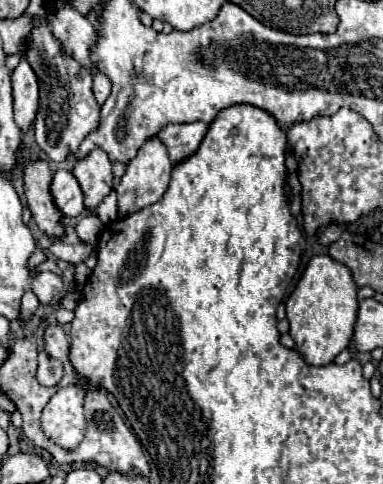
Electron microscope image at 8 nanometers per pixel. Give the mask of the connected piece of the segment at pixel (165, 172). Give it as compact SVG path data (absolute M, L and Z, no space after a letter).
M157 137L151 139L151 141L147 141L139 149L137 157L127 163L127 173L121 177L119 185L115 187L119 217L127 217L129 213L135 213L137 209L145 209L145 207L157 203L165 195L165 189L169 187L171 169L173 169L173 165L171 165L171 161L167 157L165 145Z

